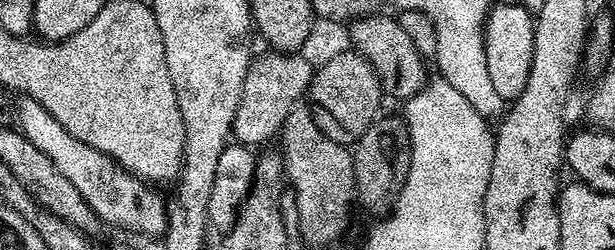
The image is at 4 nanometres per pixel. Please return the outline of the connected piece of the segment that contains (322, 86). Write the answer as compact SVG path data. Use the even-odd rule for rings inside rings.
M348 51L334 56L329 63L318 66L311 78L310 92L319 93L319 98L313 101L313 110L317 127L337 143L346 147L354 146L356 141L365 135L365 131L380 116L379 100L384 100L385 94L379 77L373 71L373 67L360 53Z

